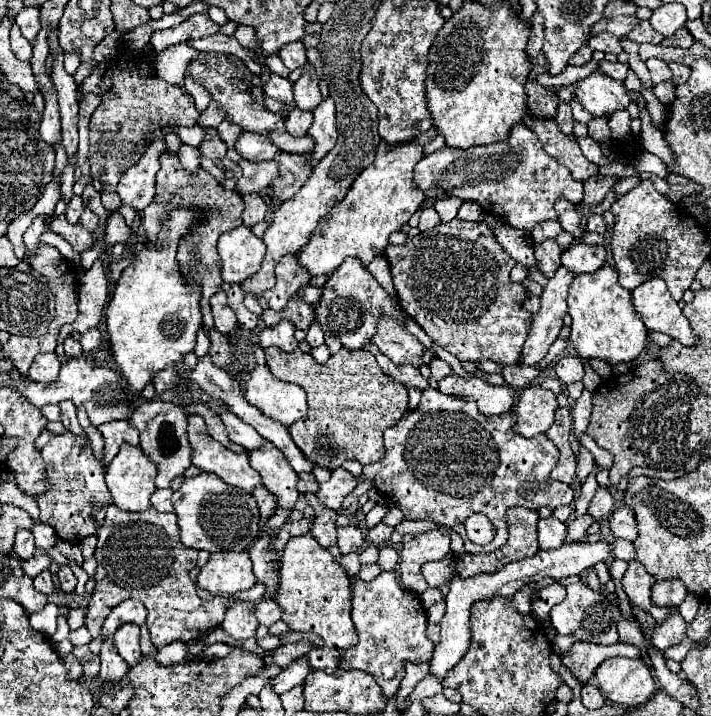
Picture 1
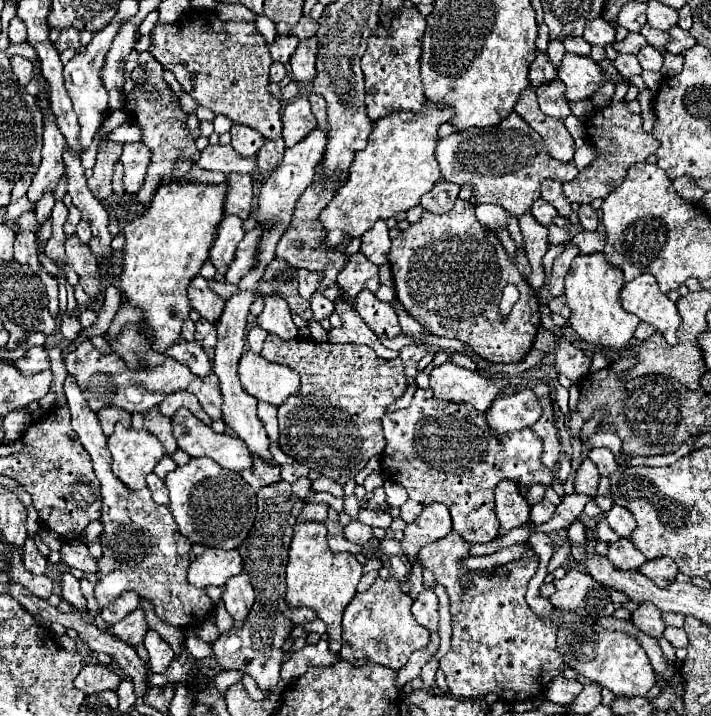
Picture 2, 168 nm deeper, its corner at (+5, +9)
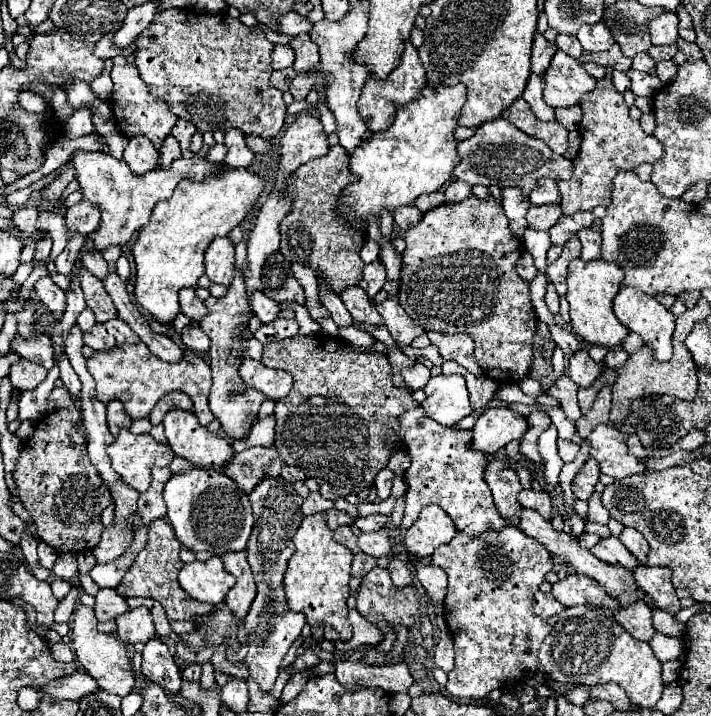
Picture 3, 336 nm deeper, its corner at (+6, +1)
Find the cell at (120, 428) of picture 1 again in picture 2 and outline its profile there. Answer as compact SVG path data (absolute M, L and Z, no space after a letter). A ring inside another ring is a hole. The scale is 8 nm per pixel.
M106 407L106 409L98 411L98 421L100 421L104 435L110 437L116 423L124 423L124 427L130 427L130 413L122 411L118 407Z

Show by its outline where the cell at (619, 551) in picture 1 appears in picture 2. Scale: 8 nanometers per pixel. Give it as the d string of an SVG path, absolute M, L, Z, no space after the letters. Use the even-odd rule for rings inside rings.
M600 519L598 521L598 527L596 527L596 537L600 539L600 541L604 541L606 545L612 545L612 543L616 543L620 537L608 527L608 521L606 519Z

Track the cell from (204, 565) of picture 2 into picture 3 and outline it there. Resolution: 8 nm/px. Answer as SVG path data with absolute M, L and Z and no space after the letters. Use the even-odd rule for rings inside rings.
M211 557L205 563L185 563L179 571L179 585L187 595L191 595L191 599L219 605L235 585L235 577L223 569L223 561L219 557Z

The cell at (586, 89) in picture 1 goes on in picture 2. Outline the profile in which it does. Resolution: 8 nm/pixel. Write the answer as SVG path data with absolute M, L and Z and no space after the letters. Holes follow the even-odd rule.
M572 53L564 55L558 77L566 85L568 101L590 99L604 85L602 67L598 67L598 63L590 57L576 57Z

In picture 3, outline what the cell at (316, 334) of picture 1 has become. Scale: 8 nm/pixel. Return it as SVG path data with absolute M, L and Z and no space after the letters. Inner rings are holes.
M335 145L329 149L325 157L311 159L301 165L287 185L287 193L291 199L291 211L279 225L281 233L281 253L289 261L297 261L301 265L309 265L315 271L323 271L333 291L341 293L345 287L357 285L363 277L363 261L359 251L365 243L365 231L355 229L337 215L339 197L347 183L355 183L357 177L349 171L349 155L343 147Z

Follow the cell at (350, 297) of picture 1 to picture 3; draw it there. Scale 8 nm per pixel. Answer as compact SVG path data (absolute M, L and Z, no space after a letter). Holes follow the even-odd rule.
M373 261L369 265L365 265L365 273L363 273L363 279L367 281L369 289L367 289L367 295L373 299L385 285L387 281L387 271L385 267L379 263L379 261Z

